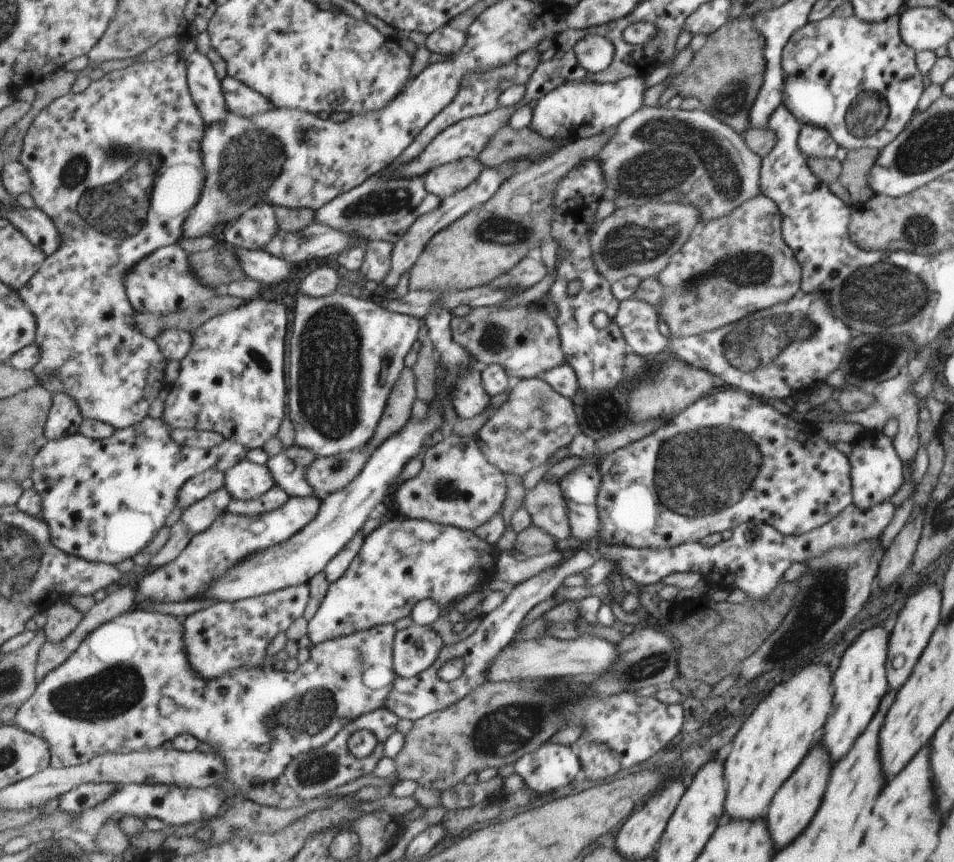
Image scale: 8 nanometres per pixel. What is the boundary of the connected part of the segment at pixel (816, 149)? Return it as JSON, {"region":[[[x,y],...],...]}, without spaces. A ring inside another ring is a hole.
{"region":[[[812,125],[801,127],[798,142],[801,154],[817,160],[835,158],[835,152],[838,148],[836,142],[823,128],[815,128]]]}

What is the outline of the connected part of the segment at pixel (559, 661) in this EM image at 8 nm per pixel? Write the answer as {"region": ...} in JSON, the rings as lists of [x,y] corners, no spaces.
{"region":[[[577,634],[569,640],[556,640],[555,638],[541,638],[541,640],[513,640],[509,642],[497,660],[493,660],[489,668],[490,681],[517,681],[519,679],[551,680],[559,677],[574,678],[582,674],[601,674],[613,668],[617,662],[617,644],[613,644],[591,634]]]}

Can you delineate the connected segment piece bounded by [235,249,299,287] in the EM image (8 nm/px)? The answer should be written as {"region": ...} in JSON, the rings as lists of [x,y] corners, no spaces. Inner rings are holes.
{"region":[[[237,249],[237,258],[243,266],[248,278],[261,282],[264,286],[275,284],[281,286],[281,282],[287,281],[289,274],[299,266],[290,264],[287,260],[273,256],[264,250]]]}

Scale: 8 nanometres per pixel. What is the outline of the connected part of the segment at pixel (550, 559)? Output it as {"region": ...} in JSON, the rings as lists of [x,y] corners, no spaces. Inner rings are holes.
{"region":[[[554,550],[541,554],[541,556],[527,557],[525,560],[517,560],[514,556],[509,556],[505,552],[500,553],[497,560],[497,571],[495,579],[501,582],[508,582],[510,585],[519,585],[535,574],[557,566],[567,552]]]}

